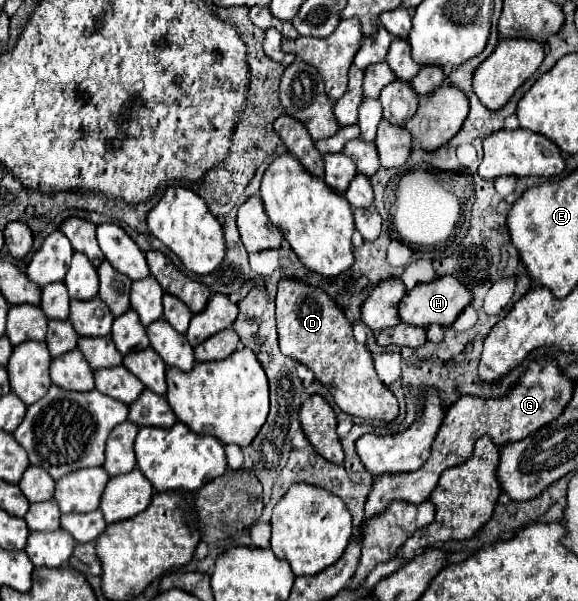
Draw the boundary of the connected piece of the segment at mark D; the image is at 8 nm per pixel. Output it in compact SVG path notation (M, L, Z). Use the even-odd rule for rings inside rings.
M283 278L277 290L277 332L281 352L311 368L315 378L329 388L345 414L385 422L391 422L399 414L397 398L377 378L371 352L353 338L353 328L343 308L321 288L295 278Z

